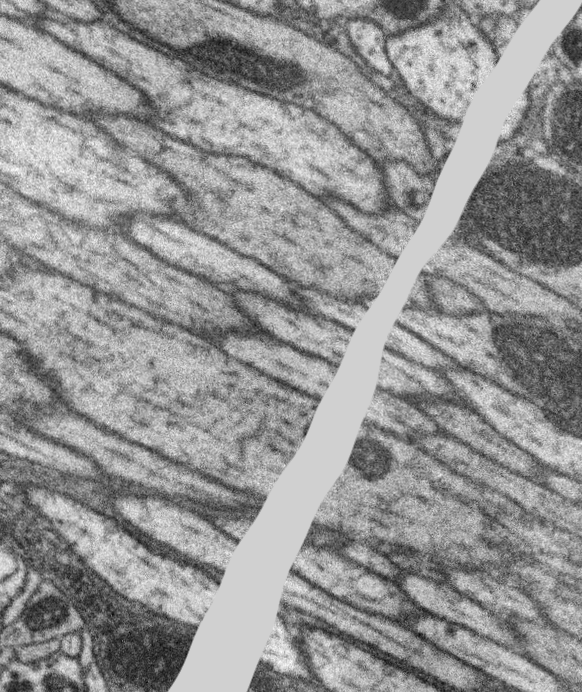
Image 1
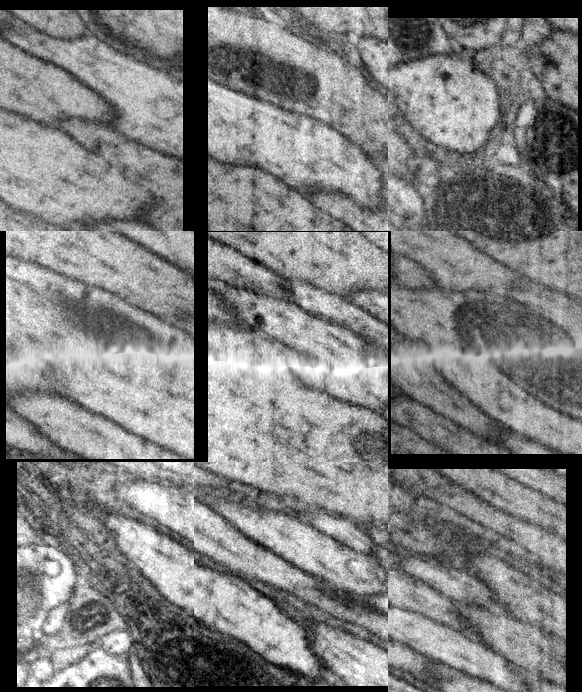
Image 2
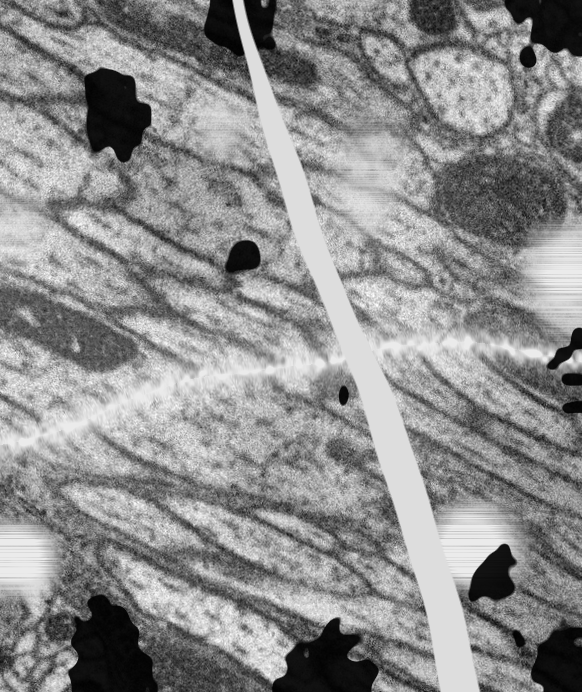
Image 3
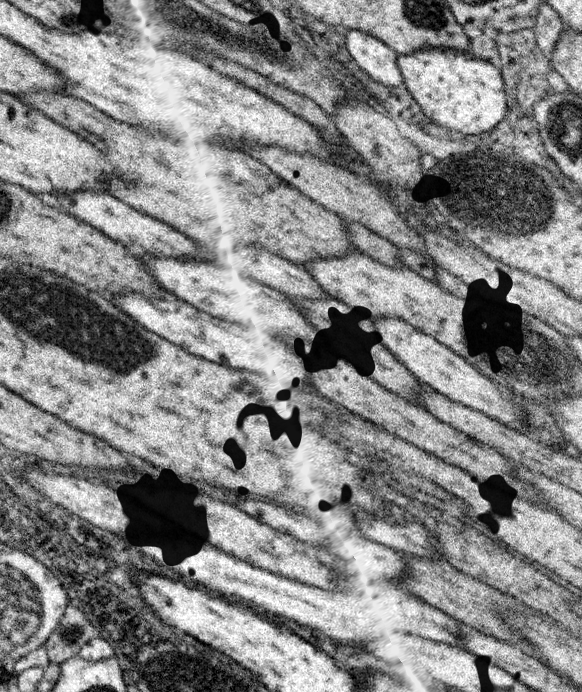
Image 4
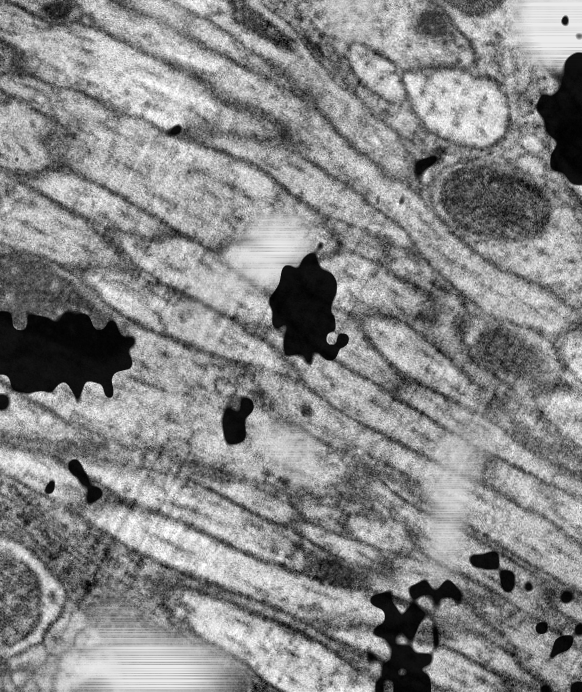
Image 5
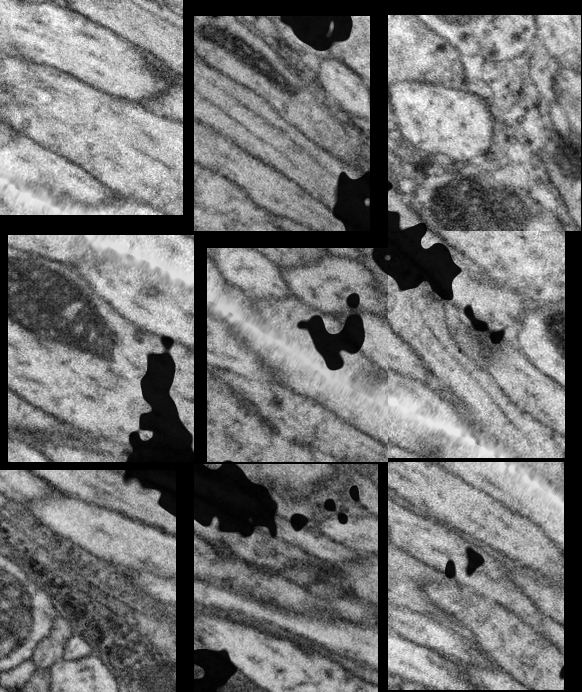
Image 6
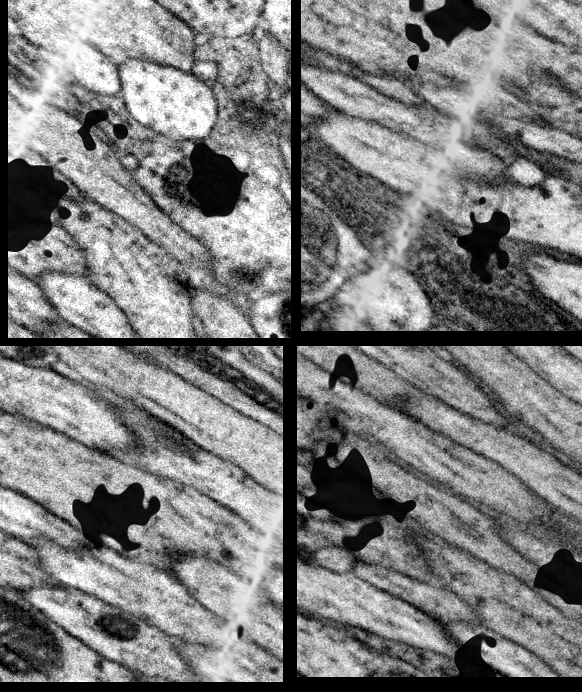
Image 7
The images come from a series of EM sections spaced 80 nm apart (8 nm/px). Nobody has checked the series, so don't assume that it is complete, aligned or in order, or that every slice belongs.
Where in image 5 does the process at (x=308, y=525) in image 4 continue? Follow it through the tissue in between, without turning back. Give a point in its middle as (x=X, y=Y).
(x=248, y=496)

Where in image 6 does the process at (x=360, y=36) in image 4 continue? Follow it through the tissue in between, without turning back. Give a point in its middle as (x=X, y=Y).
(x=351, y=94)

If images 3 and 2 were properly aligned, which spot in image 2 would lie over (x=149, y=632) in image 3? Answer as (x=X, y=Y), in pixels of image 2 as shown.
(x=181, y=623)

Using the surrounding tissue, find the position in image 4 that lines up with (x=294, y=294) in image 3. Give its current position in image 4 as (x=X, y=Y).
(x=312, y=280)

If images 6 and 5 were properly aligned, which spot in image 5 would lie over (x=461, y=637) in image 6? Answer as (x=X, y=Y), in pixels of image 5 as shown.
(x=471, y=635)

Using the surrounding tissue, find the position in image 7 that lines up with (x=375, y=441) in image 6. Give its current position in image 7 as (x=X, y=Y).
(x=363, y=396)

